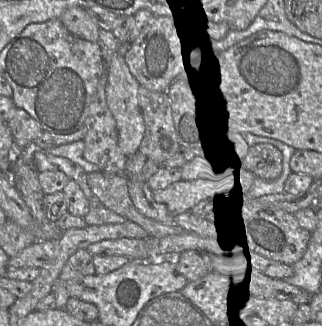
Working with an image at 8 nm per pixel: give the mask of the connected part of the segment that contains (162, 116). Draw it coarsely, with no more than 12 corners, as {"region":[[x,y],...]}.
{"region":[[141,86],[138,151],[163,166],[181,149],[167,91]]}

